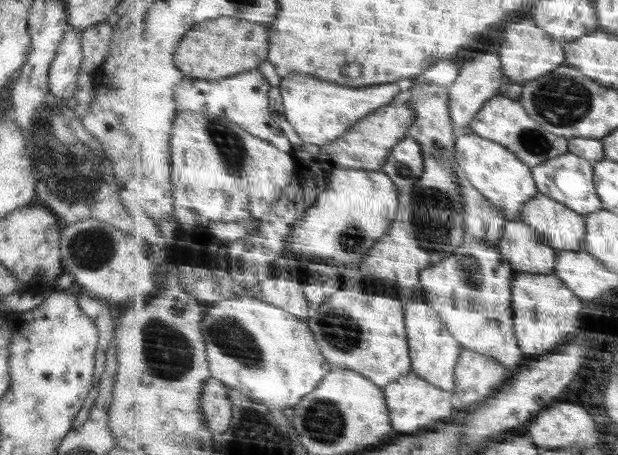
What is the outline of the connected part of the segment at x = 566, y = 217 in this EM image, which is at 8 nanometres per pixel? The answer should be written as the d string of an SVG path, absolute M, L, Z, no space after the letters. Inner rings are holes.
M542 192L538 193L532 201L525 204L522 219L530 226L539 230L546 238L545 242L554 249L562 251L587 251L587 215L572 210L566 203L552 198Z

